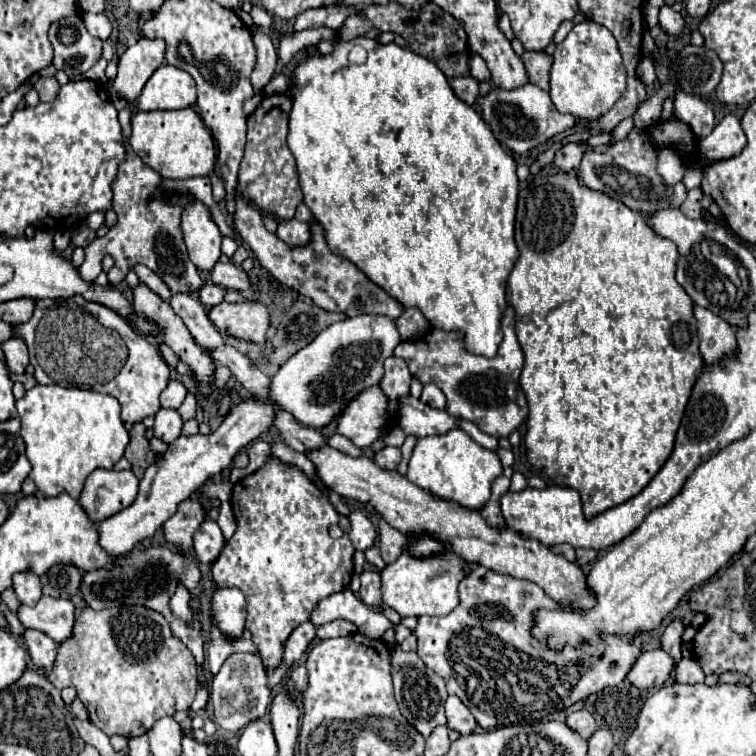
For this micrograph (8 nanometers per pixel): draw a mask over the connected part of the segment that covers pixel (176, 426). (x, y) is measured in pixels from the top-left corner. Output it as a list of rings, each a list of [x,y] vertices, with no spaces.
[[[161,408],[157,412],[155,426],[153,426],[155,438],[163,440],[165,444],[171,444],[171,442],[175,442],[175,438],[181,436],[181,428],[183,428],[183,420],[177,414],[177,410],[165,410],[165,408]]]

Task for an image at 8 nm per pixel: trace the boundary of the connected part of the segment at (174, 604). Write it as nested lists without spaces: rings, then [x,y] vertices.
[[[177,582],[177,590],[175,590],[175,594],[171,596],[169,606],[171,606],[171,612],[173,612],[177,618],[185,620],[185,624],[191,624],[191,620],[193,620],[193,610],[191,610],[191,606],[189,606],[189,600],[191,600],[189,590],[187,590],[181,582]]]

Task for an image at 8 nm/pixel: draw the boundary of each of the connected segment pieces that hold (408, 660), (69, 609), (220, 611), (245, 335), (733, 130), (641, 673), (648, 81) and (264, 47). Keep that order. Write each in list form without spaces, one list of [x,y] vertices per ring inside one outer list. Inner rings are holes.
[[[399,646],[393,648],[393,660],[391,660],[391,672],[393,672],[393,686],[395,686],[395,698],[401,708],[401,714],[427,738],[433,728],[447,724],[443,702],[447,700],[447,690],[443,678],[439,678],[433,670],[429,670],[423,660],[417,656],[417,652],[403,652]]]
[[[43,596],[35,606],[21,606],[17,616],[25,628],[39,630],[57,644],[67,640],[73,630],[75,608],[69,600]]]
[[[217,588],[211,594],[211,620],[229,640],[241,638],[245,630],[245,596],[239,588]]]
[[[221,302],[211,308],[209,320],[221,334],[257,344],[265,342],[265,332],[269,328],[267,308],[259,302]]]
[[[729,114],[697,146],[701,150],[701,156],[707,162],[719,162],[719,160],[737,156],[745,148],[745,144],[747,144],[747,140],[745,140],[745,132],[739,124],[739,118]]]
[[[663,650],[641,652],[635,664],[631,666],[627,680],[639,690],[661,688],[673,670],[673,658]]]
[[[643,58],[637,66],[637,74],[644,85],[651,85],[656,80],[656,69],[652,61]]]
[[[257,30],[253,34],[253,42],[255,42],[255,50],[257,50],[257,62],[255,62],[255,70],[251,74],[251,86],[255,92],[261,92],[263,86],[275,74],[277,50],[275,50],[273,40],[263,30]]]

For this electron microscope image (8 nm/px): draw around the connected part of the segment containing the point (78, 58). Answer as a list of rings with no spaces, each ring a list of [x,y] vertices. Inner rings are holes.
[[[81,16],[61,18],[49,28],[49,42],[55,48],[53,66],[69,78],[87,72],[103,52],[103,40],[87,32]]]

